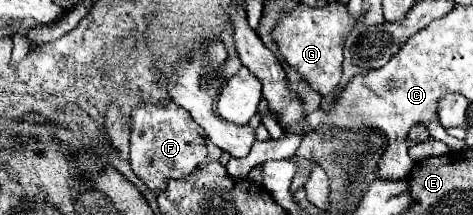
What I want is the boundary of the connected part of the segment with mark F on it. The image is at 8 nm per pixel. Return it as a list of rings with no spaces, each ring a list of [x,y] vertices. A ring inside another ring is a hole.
[[[176,103],[138,105],[132,109],[130,125],[130,165],[138,179],[146,183],[152,193],[164,191],[168,179],[182,179],[206,161],[204,129]]]

